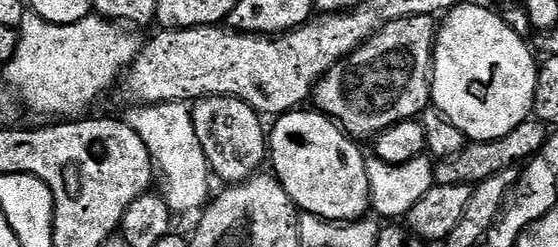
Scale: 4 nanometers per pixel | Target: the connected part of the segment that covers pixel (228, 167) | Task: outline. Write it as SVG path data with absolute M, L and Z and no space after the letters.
M208 95L204 99L193 100L190 107L192 125L200 141L205 159L211 172L226 185L242 183L250 179L268 157L268 131L262 122L263 116L253 107L236 97L227 95Z

